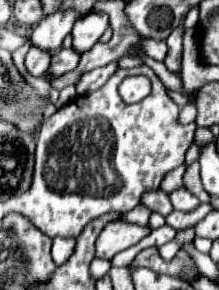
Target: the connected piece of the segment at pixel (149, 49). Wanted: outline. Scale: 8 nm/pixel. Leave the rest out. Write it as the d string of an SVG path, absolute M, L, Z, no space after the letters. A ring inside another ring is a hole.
M148 39L148 41L144 43L144 47L146 47L146 53L148 53L152 59L156 59L156 61L164 61L166 55L168 55L168 45L166 45L164 41Z

